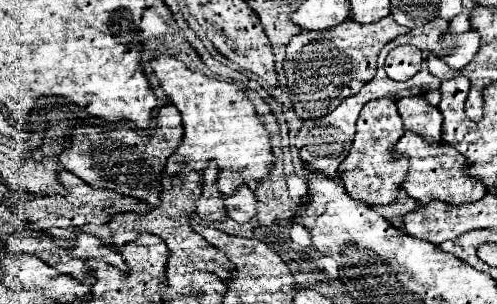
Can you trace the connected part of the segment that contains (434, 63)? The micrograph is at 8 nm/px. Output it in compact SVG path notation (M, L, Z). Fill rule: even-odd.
M435 56L427 60L427 66L429 66L429 72L431 72L433 76L441 78L441 80L449 80L449 78L459 76L459 72L451 72L451 70L447 68L447 64L443 64L443 60L439 60L439 58L435 58Z

